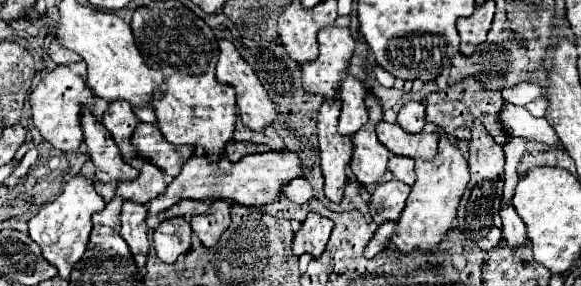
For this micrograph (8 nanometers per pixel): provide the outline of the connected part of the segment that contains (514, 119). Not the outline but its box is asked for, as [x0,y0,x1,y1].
[503,103,561,147]

